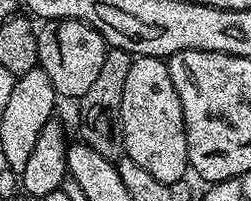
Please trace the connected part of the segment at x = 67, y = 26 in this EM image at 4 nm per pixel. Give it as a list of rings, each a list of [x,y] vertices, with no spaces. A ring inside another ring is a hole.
[[[47,20],[38,28],[38,67],[48,74],[59,97],[81,98],[88,94],[92,82],[100,75],[107,51],[106,39],[82,20]]]

